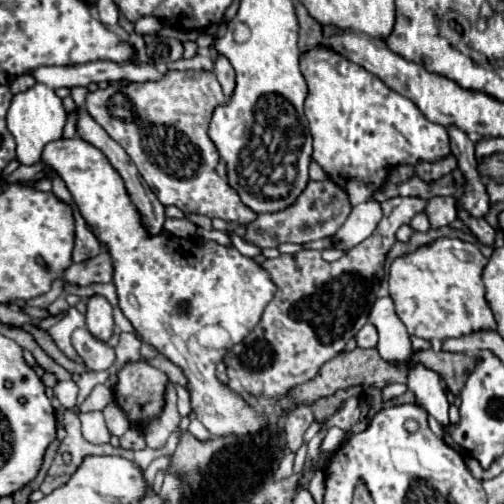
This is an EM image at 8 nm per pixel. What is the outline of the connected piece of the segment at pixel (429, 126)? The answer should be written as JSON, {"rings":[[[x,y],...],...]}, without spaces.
{"rings":[[[315,46],[301,54],[301,72],[309,90],[305,98],[305,118],[309,120],[309,130],[313,136],[313,160],[337,186],[347,192],[351,202],[351,212],[335,234],[337,248],[349,250],[363,242],[377,228],[383,214],[373,194],[383,188],[389,170],[399,164],[415,166],[419,160],[437,162],[437,158],[449,156],[449,134],[445,126],[429,122],[409,98],[387,88],[375,74],[369,74],[363,66],[341,58],[341,54],[333,54],[333,50],[325,50],[325,46]]]}

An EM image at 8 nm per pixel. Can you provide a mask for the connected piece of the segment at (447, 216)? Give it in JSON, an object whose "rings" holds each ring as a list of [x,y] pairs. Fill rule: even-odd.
{"rings":[[[431,198],[427,208],[425,208],[425,214],[429,216],[429,222],[431,222],[431,228],[441,228],[441,226],[447,226],[451,224],[455,218],[457,218],[457,206],[455,206],[457,198]]]}

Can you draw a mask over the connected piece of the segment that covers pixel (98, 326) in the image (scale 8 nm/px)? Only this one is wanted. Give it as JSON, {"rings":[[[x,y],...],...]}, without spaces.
{"rings":[[[105,296],[87,298],[87,328],[97,340],[109,340],[113,334],[113,308]]]}

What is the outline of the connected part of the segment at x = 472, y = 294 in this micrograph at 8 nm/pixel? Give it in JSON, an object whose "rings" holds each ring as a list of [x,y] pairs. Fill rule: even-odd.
{"rings":[[[437,238],[433,244],[419,246],[411,254],[403,254],[395,258],[389,266],[389,296],[395,304],[395,312],[405,324],[407,332],[425,340],[431,338],[461,338],[479,330],[495,330],[495,318],[485,302],[485,286],[481,280],[481,272],[487,264],[487,258],[481,254],[477,244],[463,242],[459,238]]]}

